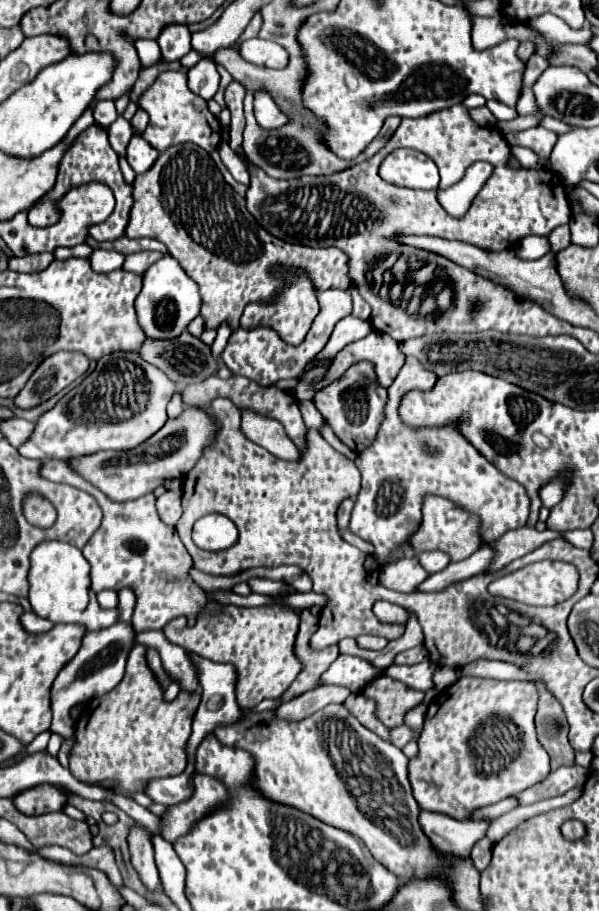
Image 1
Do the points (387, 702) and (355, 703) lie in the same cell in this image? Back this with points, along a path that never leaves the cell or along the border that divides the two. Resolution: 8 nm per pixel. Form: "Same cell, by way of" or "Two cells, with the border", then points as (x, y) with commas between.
Two cells, with the border (363, 692), (367, 698), (377, 703), (377, 718), (380, 718), (380, 721), (391, 730)

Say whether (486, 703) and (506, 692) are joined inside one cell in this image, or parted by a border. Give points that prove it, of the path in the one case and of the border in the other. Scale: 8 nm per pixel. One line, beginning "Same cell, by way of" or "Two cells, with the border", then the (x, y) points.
Same cell, by way of (493, 693)

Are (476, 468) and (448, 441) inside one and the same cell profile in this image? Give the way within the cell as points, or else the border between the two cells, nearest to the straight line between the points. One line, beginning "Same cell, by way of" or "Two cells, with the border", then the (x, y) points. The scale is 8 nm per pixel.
Same cell, by way of (463, 471)

